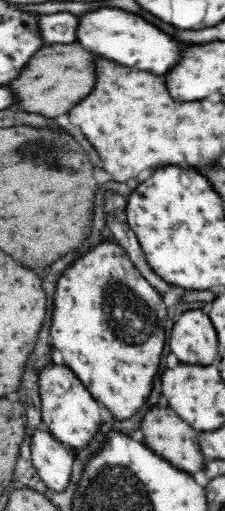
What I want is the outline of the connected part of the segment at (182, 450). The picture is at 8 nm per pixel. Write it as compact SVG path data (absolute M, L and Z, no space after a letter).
M158 406L151 409L142 420L142 433L145 438L145 445L155 454L165 459L173 468L195 476L197 472L205 471L209 461L201 450L199 433L193 430L177 413L171 408L163 409Z

